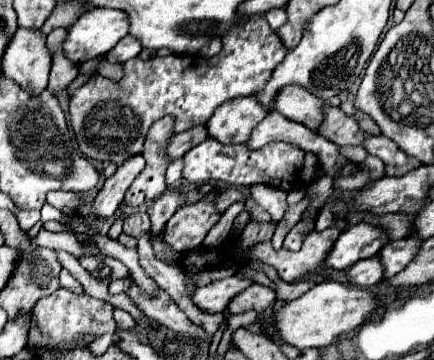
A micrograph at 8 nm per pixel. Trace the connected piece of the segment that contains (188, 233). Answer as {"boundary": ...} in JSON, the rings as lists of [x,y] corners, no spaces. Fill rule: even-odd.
{"boundary":[[[216,191],[208,193],[202,201],[178,209],[166,223],[164,241],[174,247],[174,251],[188,251],[202,245],[206,233],[218,223],[220,213],[212,205]]]}

